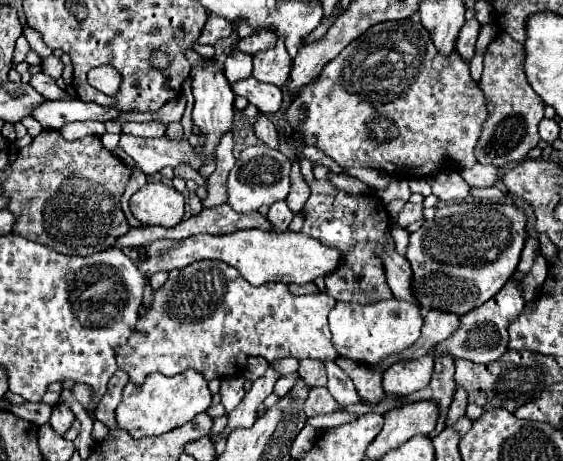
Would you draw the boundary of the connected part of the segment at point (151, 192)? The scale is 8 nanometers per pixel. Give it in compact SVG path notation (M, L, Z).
M147 183L131 195L129 209L143 225L175 227L183 219L185 199L165 183Z

